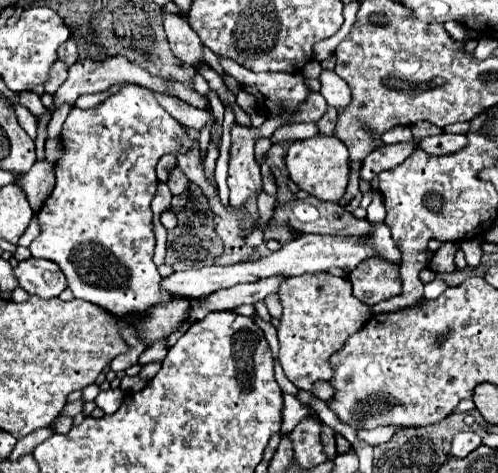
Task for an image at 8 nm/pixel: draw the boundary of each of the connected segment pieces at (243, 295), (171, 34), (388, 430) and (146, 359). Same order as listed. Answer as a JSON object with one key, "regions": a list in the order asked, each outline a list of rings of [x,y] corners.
{"regions":[[[[266,277],[266,279],[258,279],[250,285],[234,285],[230,289],[220,289],[218,293],[212,293],[210,297],[194,299],[190,317],[192,317],[192,321],[198,321],[198,319],[206,317],[210,311],[228,311],[228,309],[236,309],[244,303],[264,301],[266,295],[278,293],[278,285],[284,279],[286,277]]],[[[162,11],[162,21],[164,21],[164,31],[170,43],[170,49],[178,59],[190,65],[198,65],[202,59],[202,43],[196,37],[194,29],[190,29],[188,21],[178,15],[178,13],[166,13]]],[[[378,427],[378,429],[370,429],[370,431],[358,431],[358,439],[368,445],[382,445],[382,443],[390,441],[390,437],[396,431],[398,431],[398,427]]],[[[166,339],[164,341],[156,341],[152,347],[148,347],[142,357],[138,359],[140,365],[146,365],[146,363],[152,363],[152,361],[162,361],[166,357],[168,349],[166,349]]]]}

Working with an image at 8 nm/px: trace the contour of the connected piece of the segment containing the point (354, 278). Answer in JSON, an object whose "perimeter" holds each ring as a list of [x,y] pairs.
{"perimeter":[[[370,257],[362,261],[362,265],[358,265],[350,273],[354,297],[372,307],[388,297],[398,295],[402,291],[398,271],[400,265],[394,265],[380,257]]]}

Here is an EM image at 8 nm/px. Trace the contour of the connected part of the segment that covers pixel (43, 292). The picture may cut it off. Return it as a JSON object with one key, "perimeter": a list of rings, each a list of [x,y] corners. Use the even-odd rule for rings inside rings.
{"perimeter":[[[30,257],[20,261],[18,267],[14,267],[14,275],[18,285],[28,291],[28,295],[38,295],[42,299],[58,297],[68,287],[64,273],[48,259]]]}

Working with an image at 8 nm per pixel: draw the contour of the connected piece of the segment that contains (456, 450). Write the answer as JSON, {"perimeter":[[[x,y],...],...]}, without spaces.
{"perimeter":[[[458,433],[452,441],[452,449],[450,455],[454,457],[466,457],[470,451],[474,451],[478,445],[482,443],[482,439],[476,433]]]}

